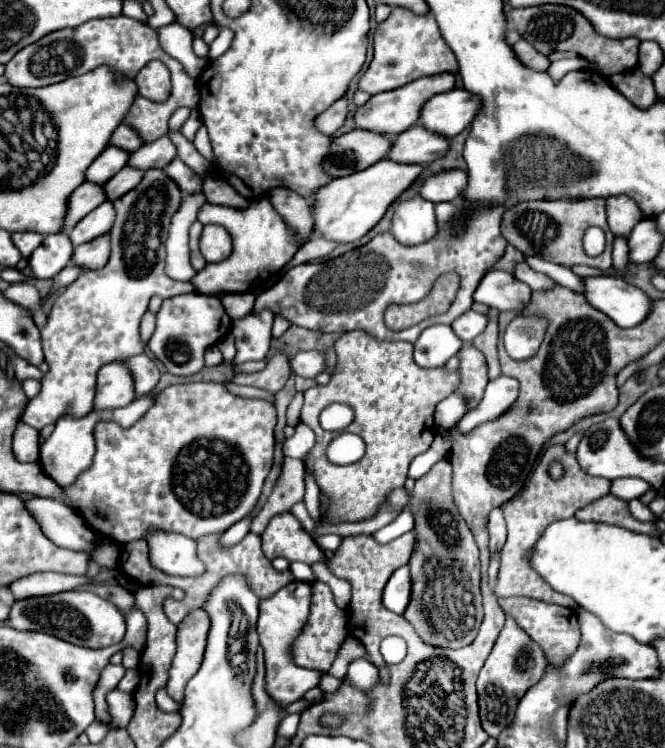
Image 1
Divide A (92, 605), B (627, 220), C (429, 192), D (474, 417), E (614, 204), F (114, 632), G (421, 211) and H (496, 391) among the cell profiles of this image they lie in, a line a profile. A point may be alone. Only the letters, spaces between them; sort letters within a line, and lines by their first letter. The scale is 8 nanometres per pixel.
A F
B E
C
D H
G

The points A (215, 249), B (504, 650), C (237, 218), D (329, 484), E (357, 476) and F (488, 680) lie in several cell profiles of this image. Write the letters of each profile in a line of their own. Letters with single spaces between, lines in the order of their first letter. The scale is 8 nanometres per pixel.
A
B F
C
D E

